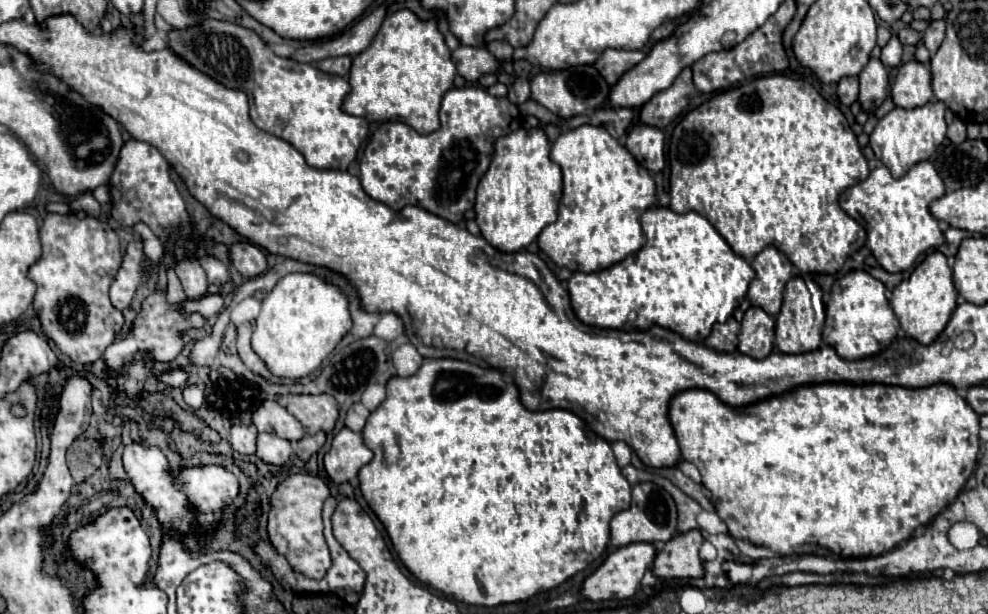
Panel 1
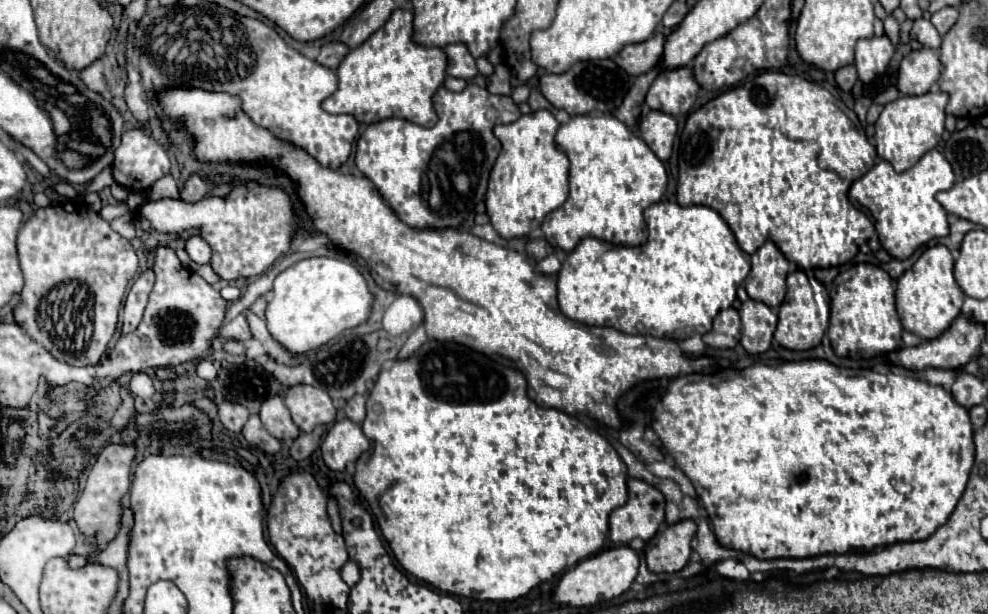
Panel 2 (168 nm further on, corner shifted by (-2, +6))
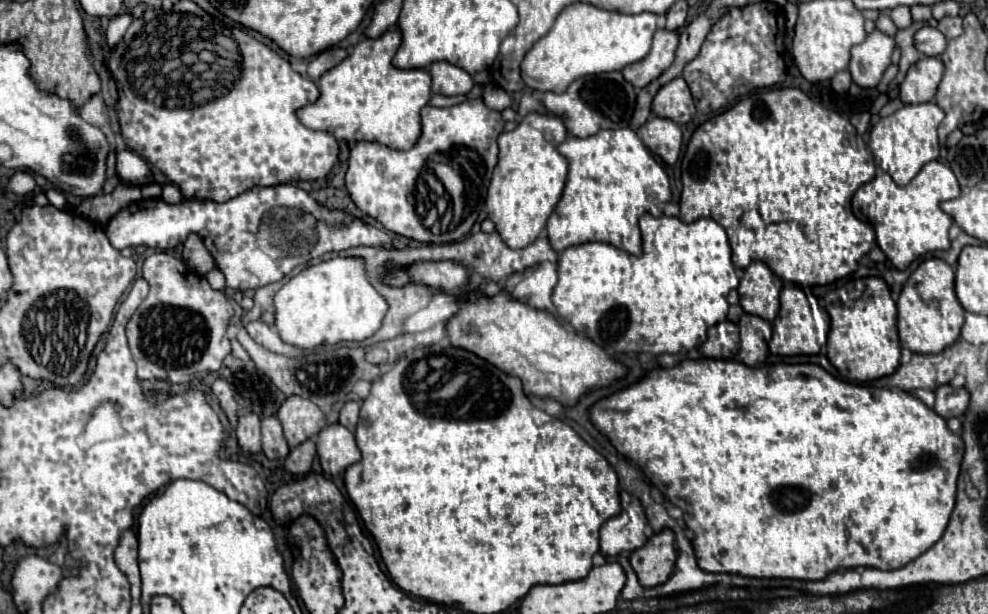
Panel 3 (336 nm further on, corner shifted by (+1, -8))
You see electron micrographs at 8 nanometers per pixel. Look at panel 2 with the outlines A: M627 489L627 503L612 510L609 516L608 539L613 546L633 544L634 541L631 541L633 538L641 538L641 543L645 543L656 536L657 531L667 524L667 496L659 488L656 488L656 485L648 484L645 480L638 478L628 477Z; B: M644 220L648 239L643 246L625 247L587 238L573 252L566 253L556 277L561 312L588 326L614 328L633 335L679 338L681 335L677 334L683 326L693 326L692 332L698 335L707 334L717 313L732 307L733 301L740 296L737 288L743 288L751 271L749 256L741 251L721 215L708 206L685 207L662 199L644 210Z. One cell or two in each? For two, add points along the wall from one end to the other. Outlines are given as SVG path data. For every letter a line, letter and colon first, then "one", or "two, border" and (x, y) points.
A: one
B: one

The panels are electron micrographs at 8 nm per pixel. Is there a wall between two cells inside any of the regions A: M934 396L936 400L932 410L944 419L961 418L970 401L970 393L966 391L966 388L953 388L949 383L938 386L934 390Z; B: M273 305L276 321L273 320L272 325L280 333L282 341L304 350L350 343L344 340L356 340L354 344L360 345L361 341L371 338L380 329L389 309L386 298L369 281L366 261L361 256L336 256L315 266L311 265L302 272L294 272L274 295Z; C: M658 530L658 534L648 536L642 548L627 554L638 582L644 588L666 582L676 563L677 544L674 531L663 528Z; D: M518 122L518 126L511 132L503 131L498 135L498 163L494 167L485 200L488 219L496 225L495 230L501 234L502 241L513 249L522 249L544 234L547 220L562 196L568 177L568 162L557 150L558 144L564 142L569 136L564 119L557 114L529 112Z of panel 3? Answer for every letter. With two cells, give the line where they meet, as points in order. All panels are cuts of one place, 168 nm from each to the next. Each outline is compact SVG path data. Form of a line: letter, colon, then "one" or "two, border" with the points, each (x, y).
A: one
B: one
C: one
D: one

